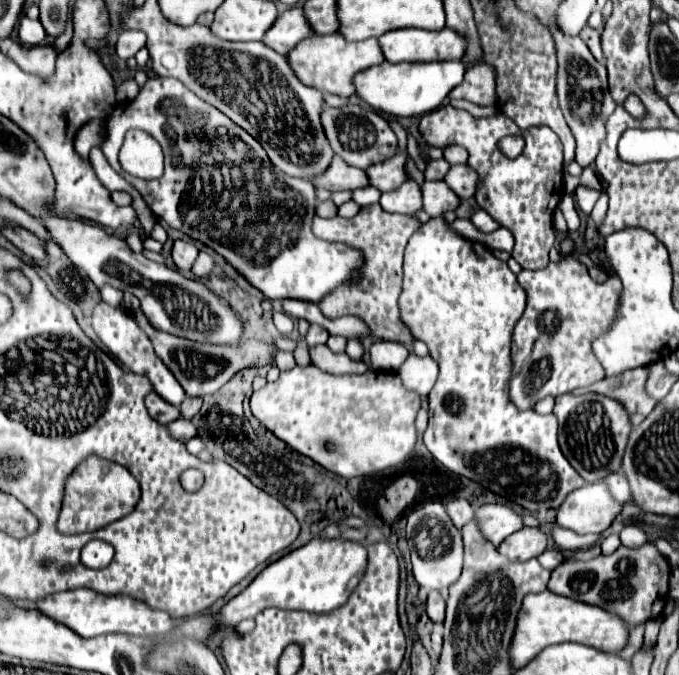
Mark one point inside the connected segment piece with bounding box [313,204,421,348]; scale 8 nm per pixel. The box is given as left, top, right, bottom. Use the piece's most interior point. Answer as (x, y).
(382, 236)

